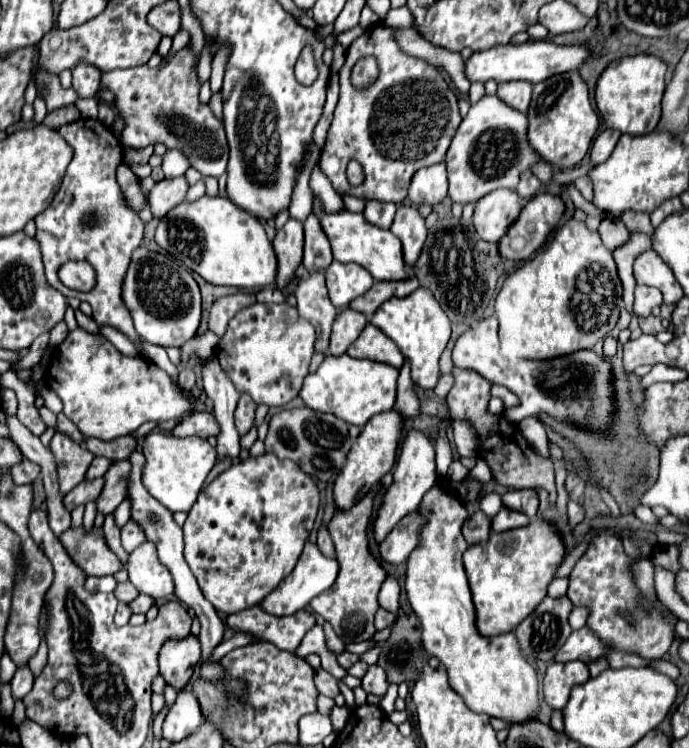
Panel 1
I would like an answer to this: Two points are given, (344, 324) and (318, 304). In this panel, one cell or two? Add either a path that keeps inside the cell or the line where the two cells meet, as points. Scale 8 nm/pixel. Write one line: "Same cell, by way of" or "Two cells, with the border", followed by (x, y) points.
Two cells, with the border (328, 351), (330, 337), (332, 334), (333, 322), (335, 321), (335, 318), (339, 315), (340, 311)

